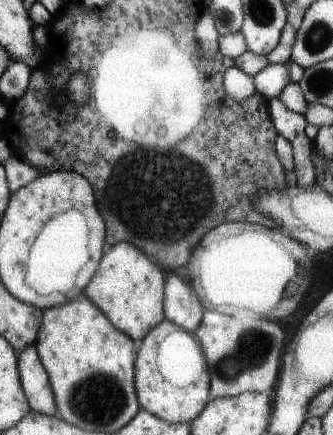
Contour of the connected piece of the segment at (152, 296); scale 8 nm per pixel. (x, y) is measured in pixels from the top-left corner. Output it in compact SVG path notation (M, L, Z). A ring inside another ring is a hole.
M120 242L102 255L98 270L83 293L107 316L114 328L134 340L143 340L149 330L165 319L165 275L165 270L144 251L128 242Z

